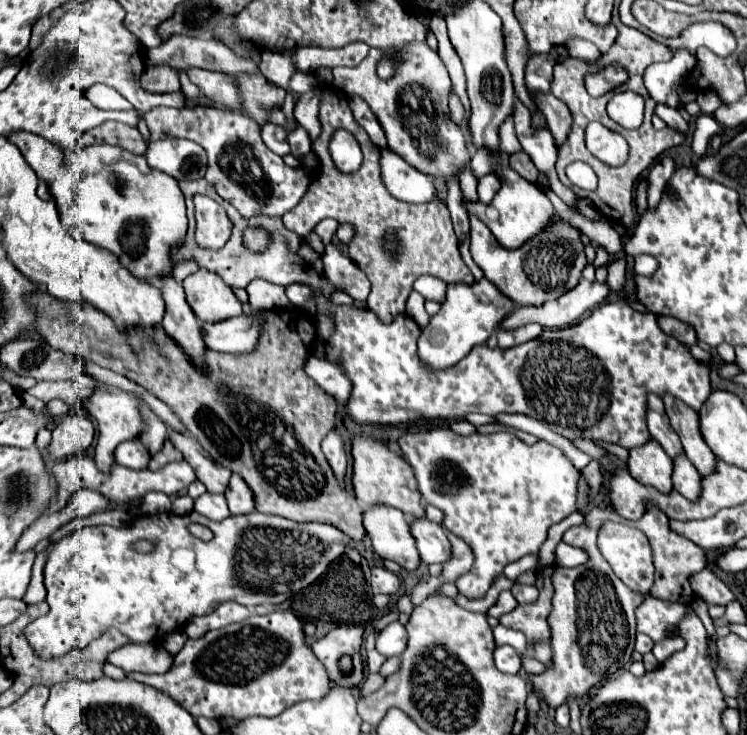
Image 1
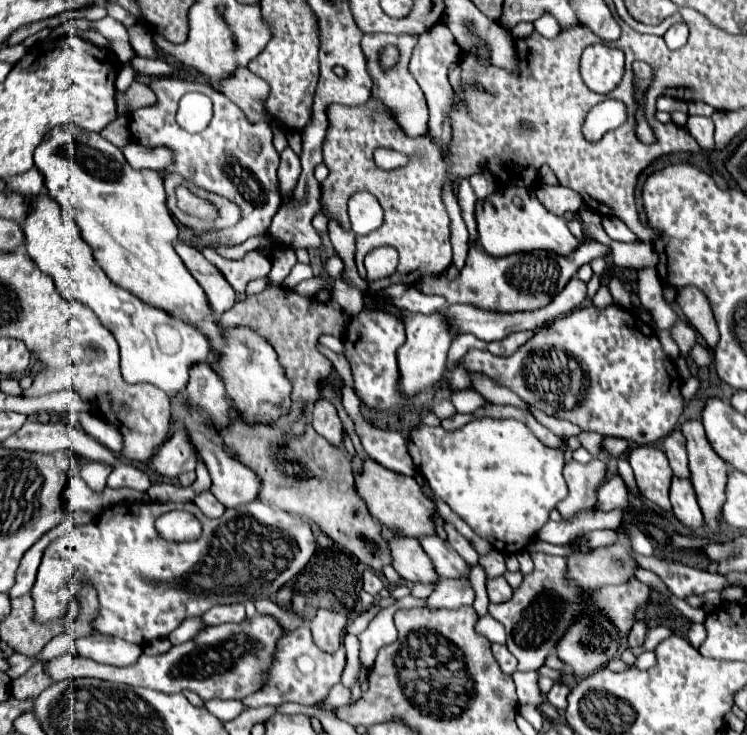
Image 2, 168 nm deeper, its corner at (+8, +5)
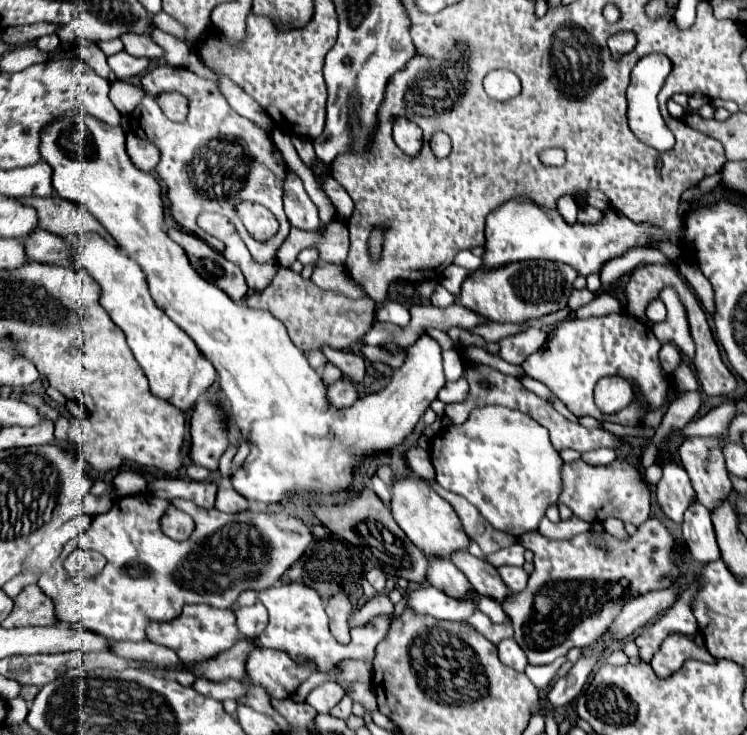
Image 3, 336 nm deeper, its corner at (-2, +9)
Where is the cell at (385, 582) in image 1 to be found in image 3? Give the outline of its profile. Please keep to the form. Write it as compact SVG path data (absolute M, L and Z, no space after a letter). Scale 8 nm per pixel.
M372 568L370 572L366 572L366 580L376 588L376 592L382 592L384 590L384 584L386 584L386 576L380 568Z

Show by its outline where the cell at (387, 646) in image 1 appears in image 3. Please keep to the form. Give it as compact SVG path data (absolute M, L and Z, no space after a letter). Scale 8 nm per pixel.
M288 582L282 586L272 586L268 590L262 590L258 594L258 598L268 608L268 614L270 614L266 630L258 636L258 646L272 648L272 650L284 650L294 662L298 662L298 664L312 662L316 666L316 670L322 670L322 672L328 672L334 664L338 664L344 658L372 662L376 644L380 642L380 638L384 638L384 634L388 632L388 626L390 626L388 616L378 616L372 624L368 624L364 628L354 628L352 642L342 646L332 638L330 630L326 628L324 604L314 588L310 588L302 582Z

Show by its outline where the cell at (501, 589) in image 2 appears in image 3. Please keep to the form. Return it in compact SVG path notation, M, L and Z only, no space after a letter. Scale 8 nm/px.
M500 566L498 572L500 572L500 578L504 580L504 584L514 594L520 592L520 590L524 590L524 586L528 582L528 574L524 572L524 568L518 568L518 566Z

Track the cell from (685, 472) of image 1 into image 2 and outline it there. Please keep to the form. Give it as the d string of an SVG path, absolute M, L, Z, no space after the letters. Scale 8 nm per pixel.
M672 476L672 486L670 486L670 500L672 500L672 512L674 516L688 528L696 530L704 524L694 486L690 478L678 478Z

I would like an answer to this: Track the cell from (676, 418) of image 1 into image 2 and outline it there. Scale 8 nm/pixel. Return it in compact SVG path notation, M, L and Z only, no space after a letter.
M686 420L682 426L680 426L682 434L686 436L686 450L688 450L688 460L690 460L690 480L694 484L694 490L696 490L696 496L698 496L698 504L700 504L700 510L704 514L704 520L706 520L706 526L710 526L712 530L718 530L720 522L718 522L718 510L722 508L722 502L726 498L724 494L724 488L726 488L726 478L728 478L728 472L726 468L730 468L710 446L706 434L704 434L704 426L700 420Z

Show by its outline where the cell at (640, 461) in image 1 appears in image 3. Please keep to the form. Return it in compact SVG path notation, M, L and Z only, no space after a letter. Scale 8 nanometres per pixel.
M662 462L664 476L656 484L656 500L666 518L682 524L684 512L696 502L696 494L686 470L674 462Z

